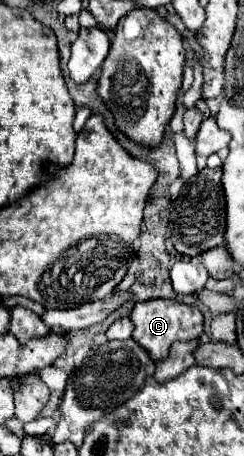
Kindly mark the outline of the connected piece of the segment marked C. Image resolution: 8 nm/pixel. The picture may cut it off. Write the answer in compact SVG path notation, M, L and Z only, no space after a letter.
M145 300L135 302L131 310L131 320L135 324L133 340L149 352L153 362L167 358L173 342L189 342L197 340L203 334L203 314L197 308L187 304L179 304L175 300Z

